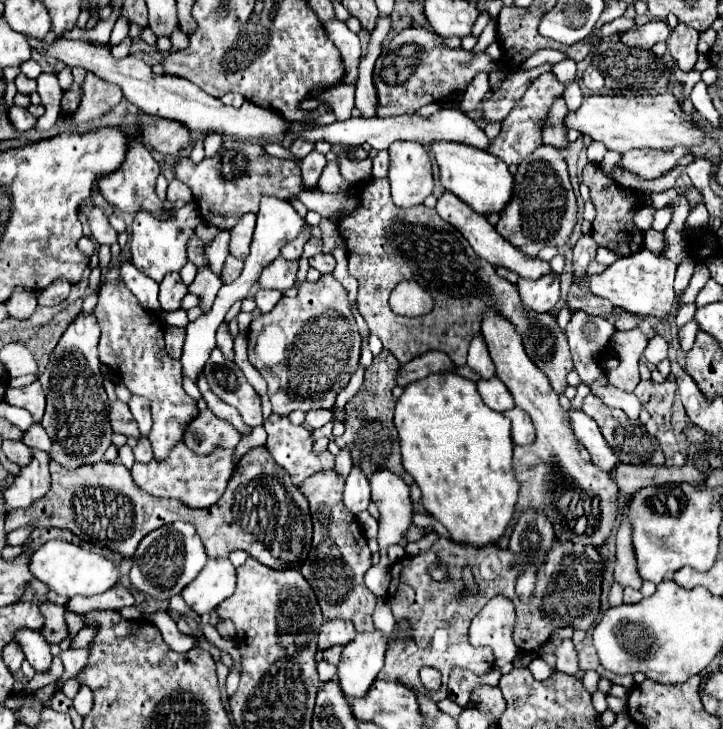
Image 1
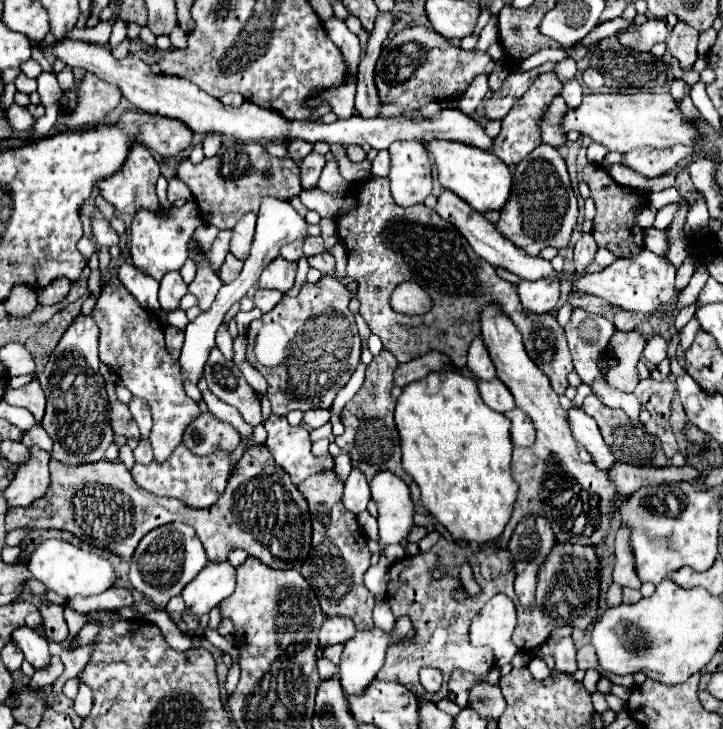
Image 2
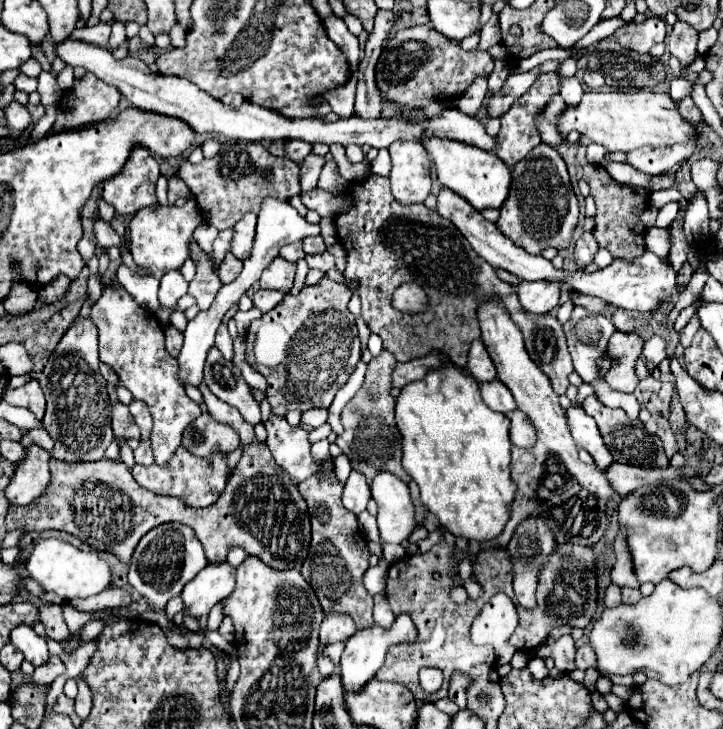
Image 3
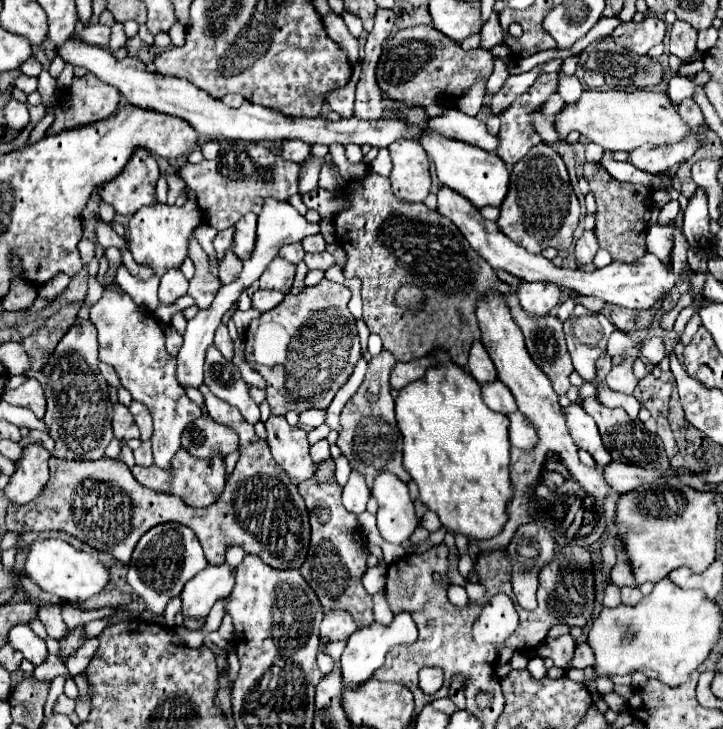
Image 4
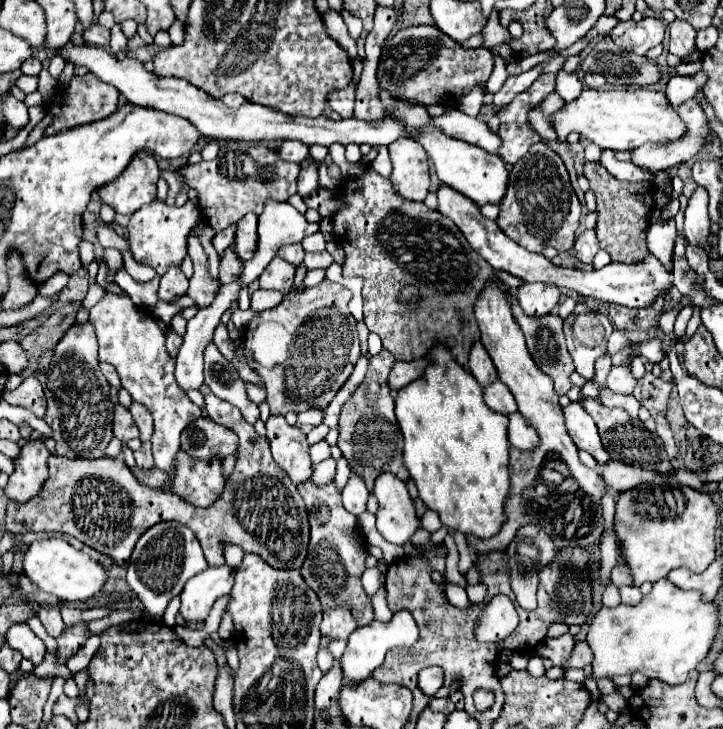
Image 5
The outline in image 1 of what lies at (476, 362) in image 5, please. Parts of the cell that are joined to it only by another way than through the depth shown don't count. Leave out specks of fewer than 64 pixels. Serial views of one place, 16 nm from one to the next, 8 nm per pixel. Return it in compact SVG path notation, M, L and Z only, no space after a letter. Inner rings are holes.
M476 336L470 344L470 350L468 350L468 366L480 376L480 380L490 380L496 376L494 372L494 364L490 360L490 354L488 354L488 348L482 340L482 336Z

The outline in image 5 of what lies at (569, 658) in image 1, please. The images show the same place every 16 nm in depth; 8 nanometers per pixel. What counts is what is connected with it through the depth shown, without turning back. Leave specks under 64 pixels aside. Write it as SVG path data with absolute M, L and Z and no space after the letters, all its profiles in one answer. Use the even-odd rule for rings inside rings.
M570 632L558 636L558 638L552 638L552 640L544 640L536 646L536 654L542 656L542 658L548 658L552 660L554 666L562 664L570 652L572 652L572 646L574 646L574 636Z

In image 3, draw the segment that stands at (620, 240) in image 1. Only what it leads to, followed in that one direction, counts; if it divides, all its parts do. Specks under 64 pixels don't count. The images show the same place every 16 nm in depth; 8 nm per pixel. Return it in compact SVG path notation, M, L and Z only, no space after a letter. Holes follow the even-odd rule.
M586 164L584 180L590 184L590 192L596 200L596 228L594 236L600 248L606 248L614 260L632 260L644 254L644 226L640 224L640 216L646 208L650 208L650 192L642 186L620 184L616 182L602 166Z

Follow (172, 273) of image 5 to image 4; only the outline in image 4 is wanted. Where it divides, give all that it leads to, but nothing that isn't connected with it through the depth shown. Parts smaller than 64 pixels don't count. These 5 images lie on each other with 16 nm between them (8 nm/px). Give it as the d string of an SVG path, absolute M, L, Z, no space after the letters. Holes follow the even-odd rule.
M170 268L160 280L158 296L160 296L160 302L174 304L180 296L186 294L186 290L188 290L188 280L184 278L182 270L180 268Z

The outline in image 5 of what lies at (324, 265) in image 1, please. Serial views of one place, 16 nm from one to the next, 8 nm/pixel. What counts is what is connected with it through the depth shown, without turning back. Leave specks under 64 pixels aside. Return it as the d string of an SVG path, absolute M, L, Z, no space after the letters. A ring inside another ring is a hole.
M326 250L324 252L306 252L306 258L304 258L304 264L308 270L328 268L332 262L334 262L334 258Z

